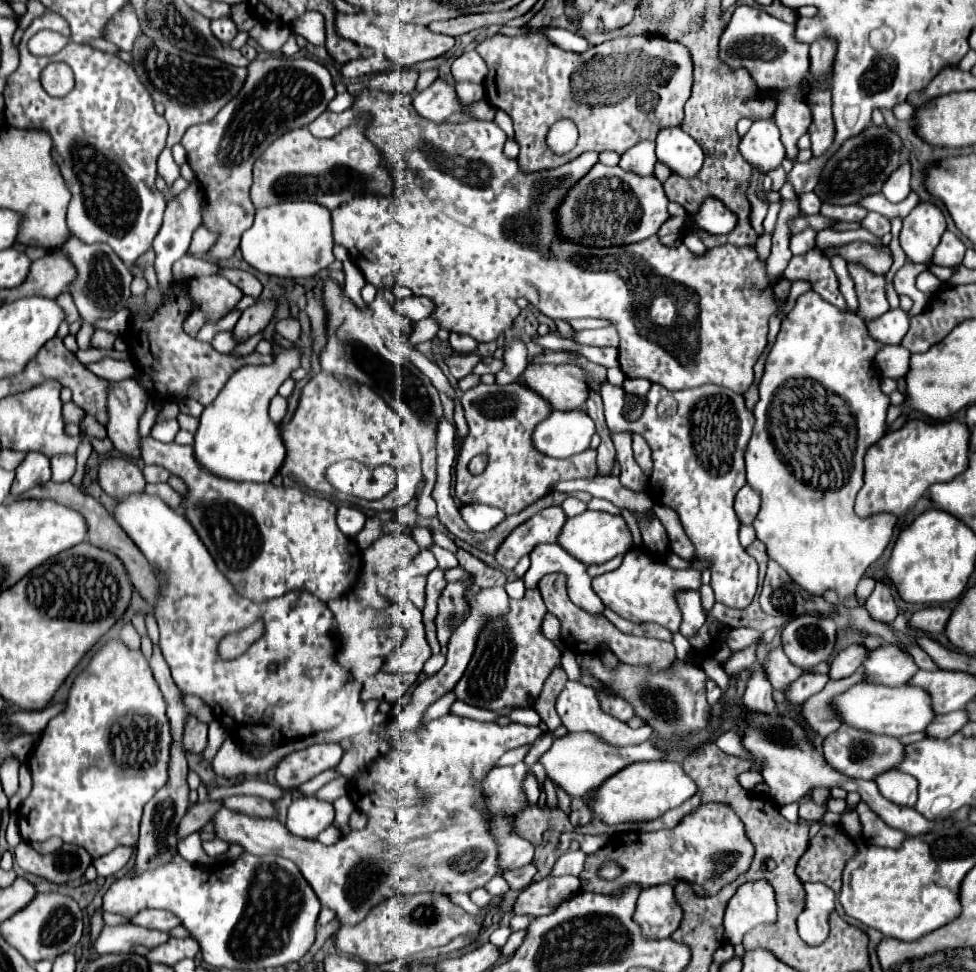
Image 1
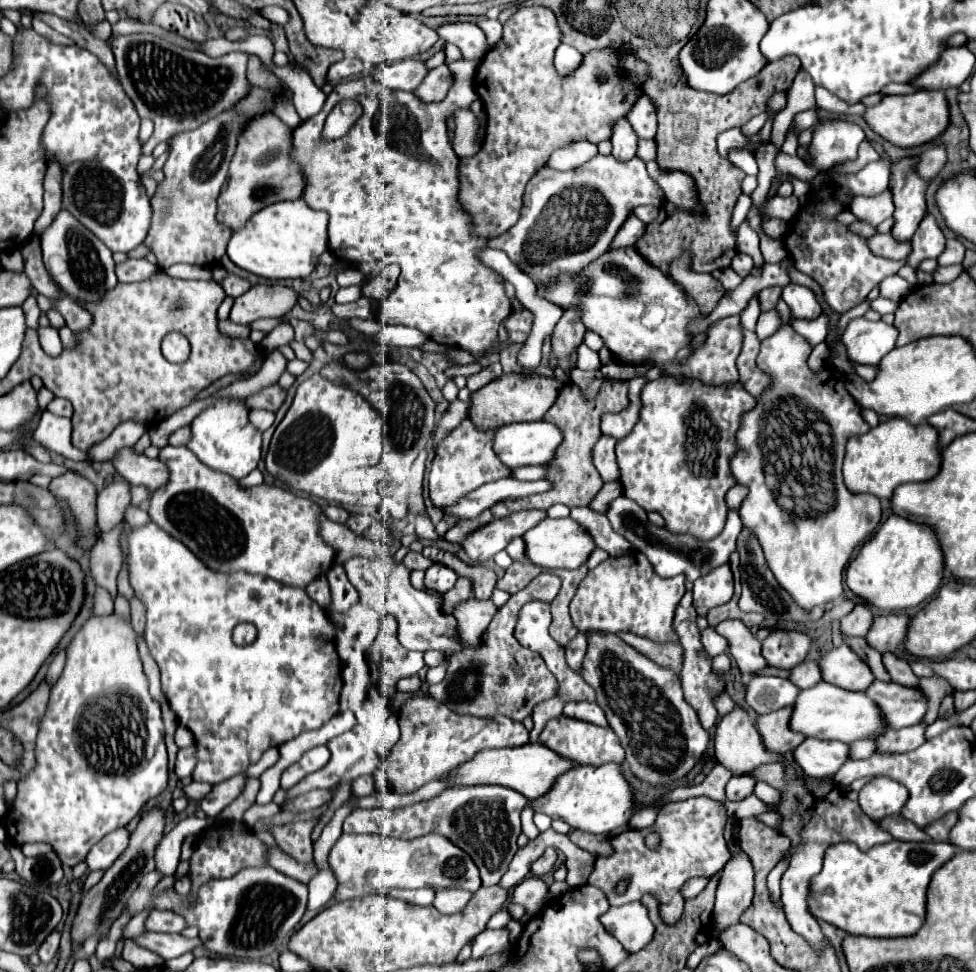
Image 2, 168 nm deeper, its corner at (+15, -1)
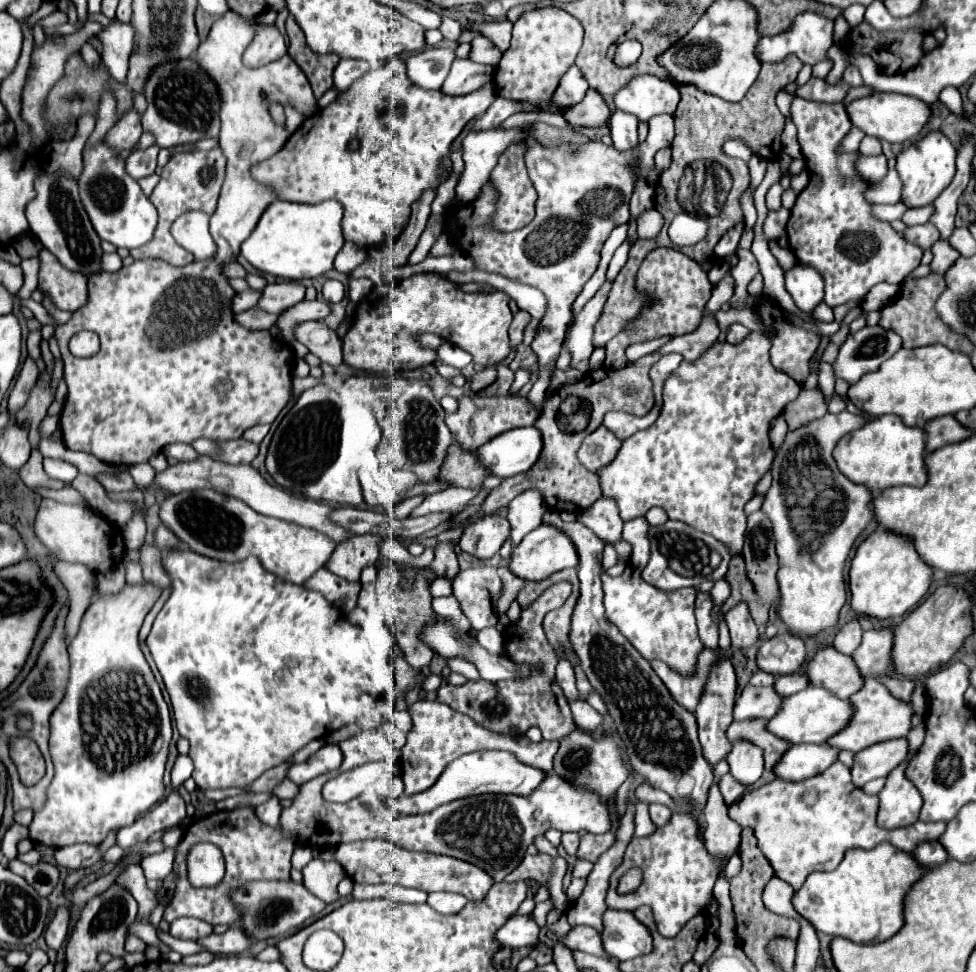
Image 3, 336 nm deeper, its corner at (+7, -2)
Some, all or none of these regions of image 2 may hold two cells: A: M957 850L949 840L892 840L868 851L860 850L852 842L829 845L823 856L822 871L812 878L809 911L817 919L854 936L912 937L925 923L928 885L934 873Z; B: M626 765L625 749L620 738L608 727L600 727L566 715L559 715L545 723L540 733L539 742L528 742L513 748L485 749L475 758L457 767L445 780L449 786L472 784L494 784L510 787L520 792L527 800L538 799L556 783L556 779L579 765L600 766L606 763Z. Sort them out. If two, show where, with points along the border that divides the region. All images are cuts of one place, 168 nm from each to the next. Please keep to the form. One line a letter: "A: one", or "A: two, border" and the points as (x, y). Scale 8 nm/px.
A: one
B: two, border (539, 742), (549, 746), (561, 756), (567, 757), (579, 764)

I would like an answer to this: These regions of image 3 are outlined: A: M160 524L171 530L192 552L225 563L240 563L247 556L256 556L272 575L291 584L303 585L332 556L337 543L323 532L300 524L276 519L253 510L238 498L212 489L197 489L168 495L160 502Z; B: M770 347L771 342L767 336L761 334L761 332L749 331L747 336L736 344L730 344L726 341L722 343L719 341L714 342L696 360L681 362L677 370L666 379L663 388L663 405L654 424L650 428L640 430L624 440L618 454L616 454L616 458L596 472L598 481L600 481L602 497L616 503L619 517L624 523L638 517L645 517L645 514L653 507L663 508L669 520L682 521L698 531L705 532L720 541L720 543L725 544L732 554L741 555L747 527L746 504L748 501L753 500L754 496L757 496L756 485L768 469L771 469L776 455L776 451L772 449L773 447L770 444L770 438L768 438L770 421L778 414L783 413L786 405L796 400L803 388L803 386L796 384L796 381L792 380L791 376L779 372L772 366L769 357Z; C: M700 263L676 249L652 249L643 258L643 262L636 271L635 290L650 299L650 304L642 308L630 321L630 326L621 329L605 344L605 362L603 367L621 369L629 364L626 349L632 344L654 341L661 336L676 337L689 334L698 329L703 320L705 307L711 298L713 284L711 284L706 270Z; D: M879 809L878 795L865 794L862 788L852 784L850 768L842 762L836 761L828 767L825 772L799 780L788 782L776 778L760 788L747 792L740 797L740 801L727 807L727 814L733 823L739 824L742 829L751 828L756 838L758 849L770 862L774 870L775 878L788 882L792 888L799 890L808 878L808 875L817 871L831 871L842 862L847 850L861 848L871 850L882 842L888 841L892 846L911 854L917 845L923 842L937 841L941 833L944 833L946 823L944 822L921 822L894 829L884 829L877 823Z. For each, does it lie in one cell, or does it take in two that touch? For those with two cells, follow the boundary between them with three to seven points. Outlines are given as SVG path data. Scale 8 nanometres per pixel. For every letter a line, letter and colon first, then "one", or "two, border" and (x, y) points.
A: one
B: one
C: one
D: one

